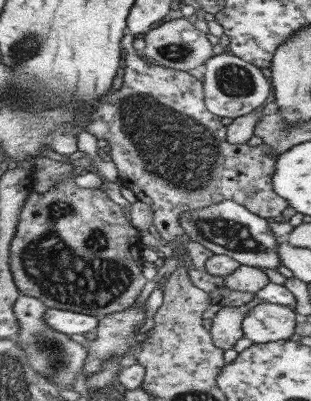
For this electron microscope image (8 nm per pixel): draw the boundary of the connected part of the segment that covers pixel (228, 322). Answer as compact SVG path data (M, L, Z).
M253 298L241 307L223 307L223 309L219 309L213 315L211 329L208 332L212 344L223 350L231 349L235 342L243 336L241 321L243 321L244 316L251 307L255 307L259 303L262 303L260 299Z

